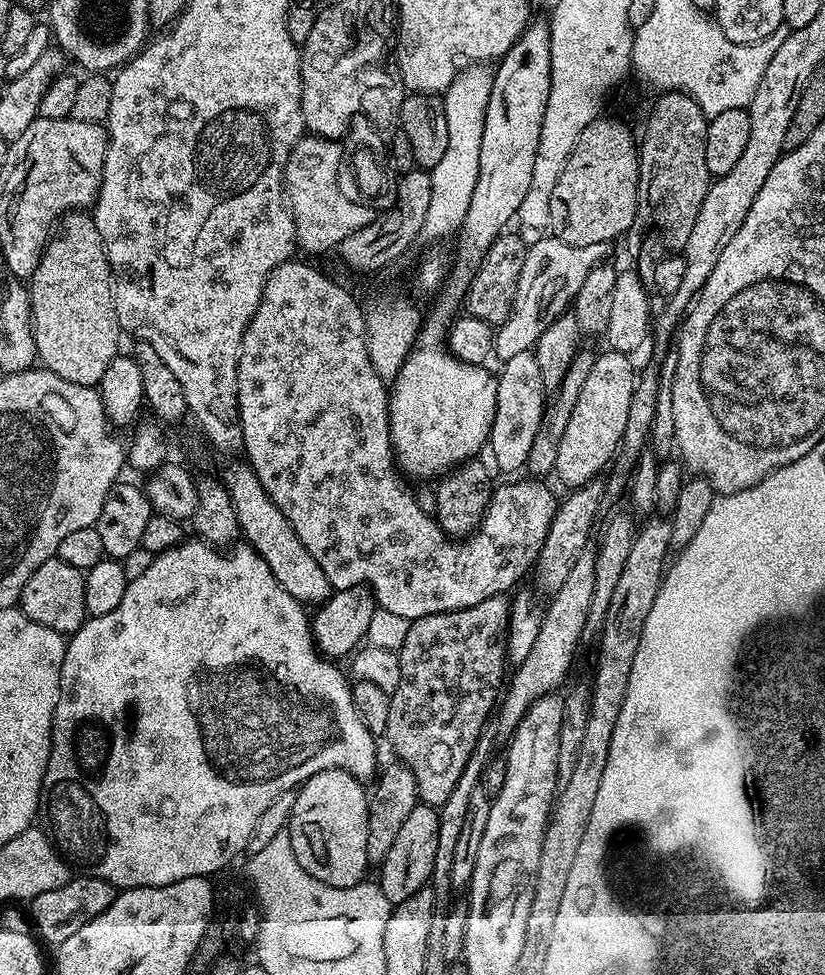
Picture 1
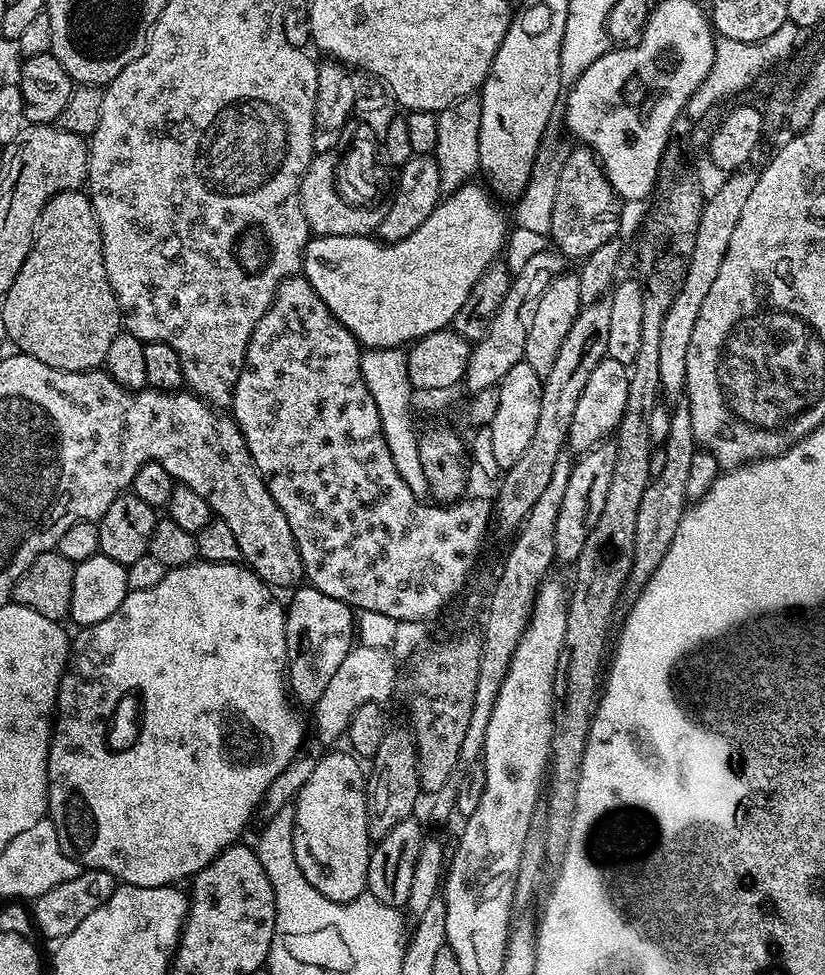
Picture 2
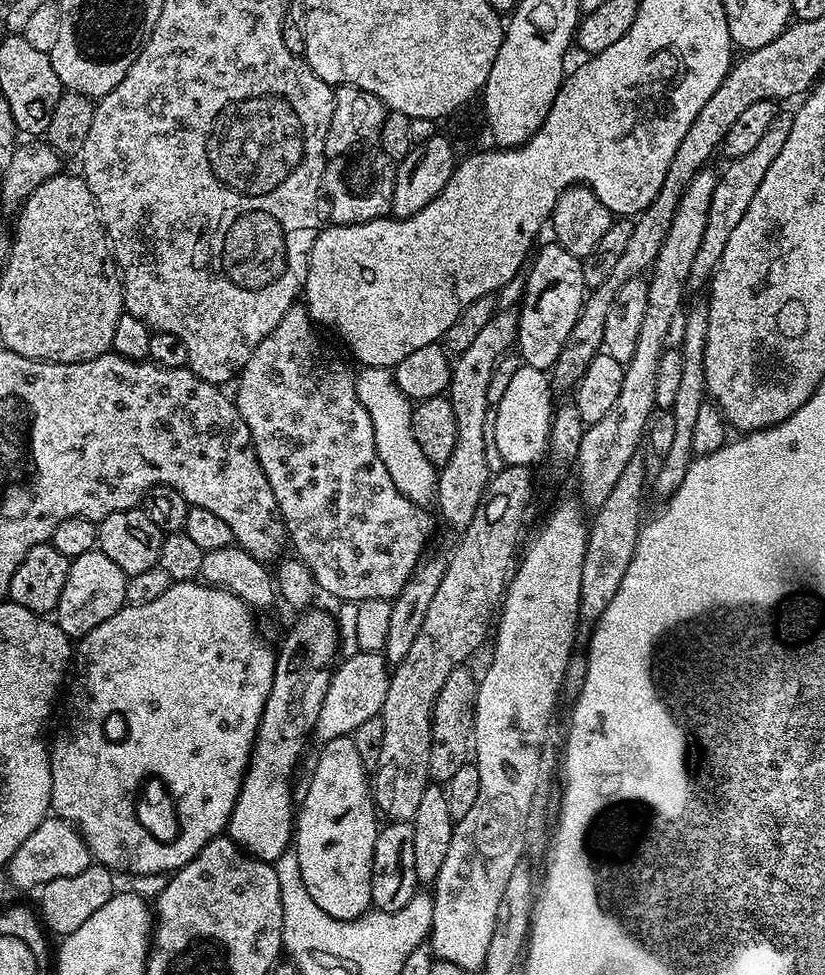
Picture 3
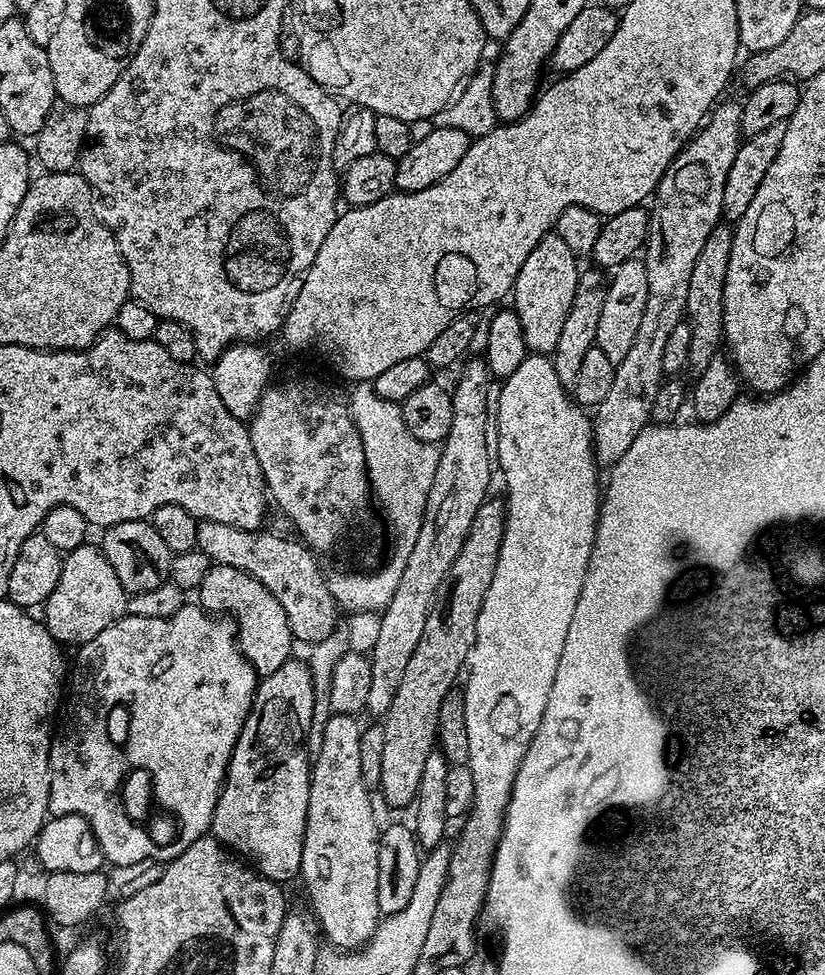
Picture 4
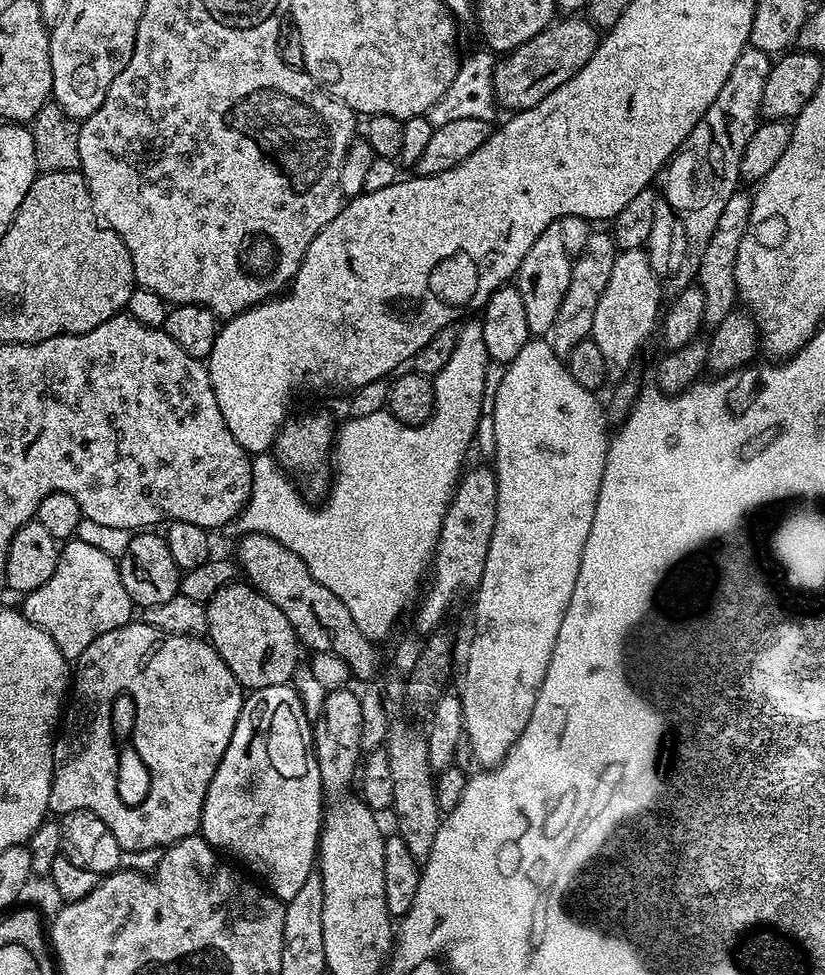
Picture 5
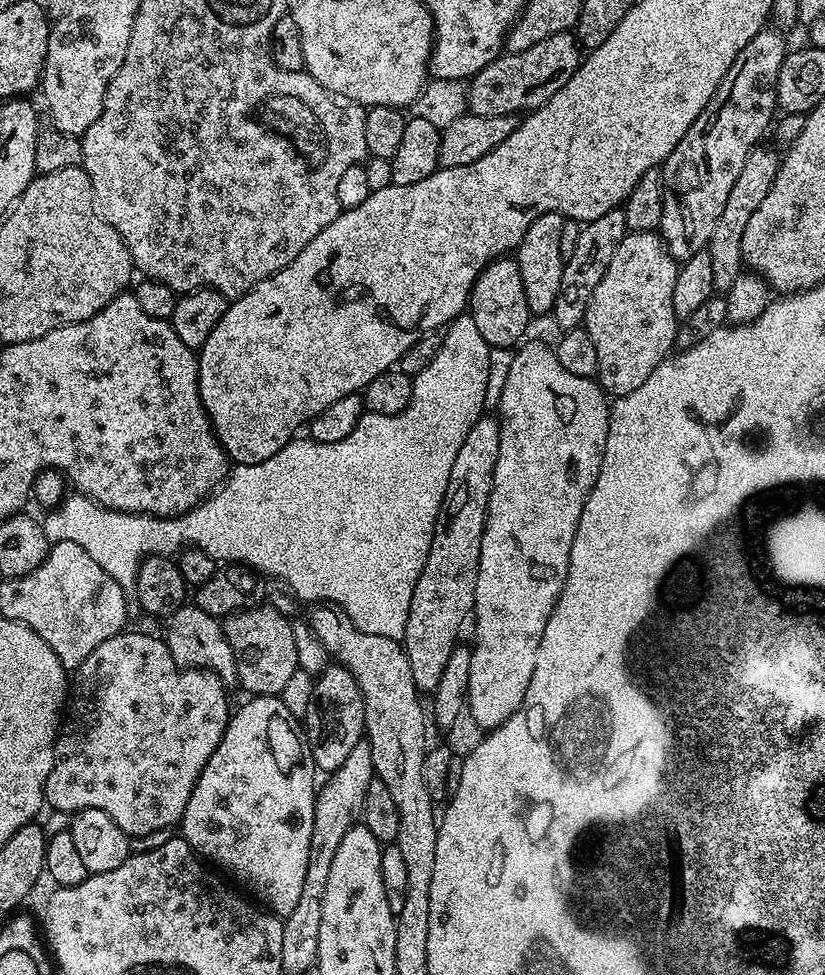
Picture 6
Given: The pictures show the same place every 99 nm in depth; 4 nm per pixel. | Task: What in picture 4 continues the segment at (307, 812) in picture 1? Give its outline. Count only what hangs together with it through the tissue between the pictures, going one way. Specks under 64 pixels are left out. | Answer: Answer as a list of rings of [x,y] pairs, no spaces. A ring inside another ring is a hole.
[[[352,714],[329,717],[320,732],[320,749],[314,752],[300,876],[312,903],[315,923],[327,943],[329,940],[329,945],[340,950],[355,950],[367,944],[382,919],[378,906],[378,846],[382,828],[376,825],[376,812],[368,797],[370,790],[362,782],[362,724]]]

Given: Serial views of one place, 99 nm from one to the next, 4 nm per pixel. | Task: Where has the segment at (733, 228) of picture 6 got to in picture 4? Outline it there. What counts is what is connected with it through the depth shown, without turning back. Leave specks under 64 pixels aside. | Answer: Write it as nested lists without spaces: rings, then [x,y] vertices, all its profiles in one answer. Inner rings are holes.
[[[727,223],[717,224],[715,230],[706,238],[702,251],[694,261],[694,271],[690,274],[690,291],[686,293],[686,323],[690,328],[690,350],[687,367],[692,370],[693,377],[700,376],[706,366],[710,366],[710,358],[721,351],[724,344],[724,287],[726,286],[726,270],[730,266],[730,246],[733,229]]]

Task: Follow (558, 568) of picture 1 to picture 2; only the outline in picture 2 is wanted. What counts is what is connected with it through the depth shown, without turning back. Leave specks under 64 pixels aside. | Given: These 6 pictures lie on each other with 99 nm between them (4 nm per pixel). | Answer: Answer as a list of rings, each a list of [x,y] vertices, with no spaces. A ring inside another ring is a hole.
[[[605,442],[596,445],[583,453],[573,463],[570,482],[567,483],[566,494],[563,495],[562,508],[554,529],[555,559],[561,564],[571,565],[582,554],[582,546],[586,546],[586,538],[590,530],[594,530],[594,522],[602,515],[602,506],[606,502],[606,490],[610,490],[610,477],[614,475],[615,443]]]

